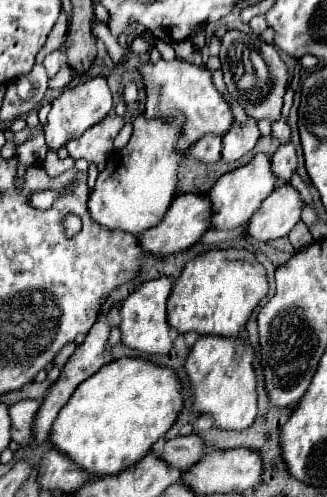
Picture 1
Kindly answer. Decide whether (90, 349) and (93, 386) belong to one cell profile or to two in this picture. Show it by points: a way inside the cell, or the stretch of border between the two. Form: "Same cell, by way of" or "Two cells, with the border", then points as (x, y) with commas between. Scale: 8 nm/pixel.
Two cells, with the border (49, 438), (52, 425), (60, 414), (60, 409), (70, 400), (72, 393), (88, 377), (98, 373), (109, 360)

